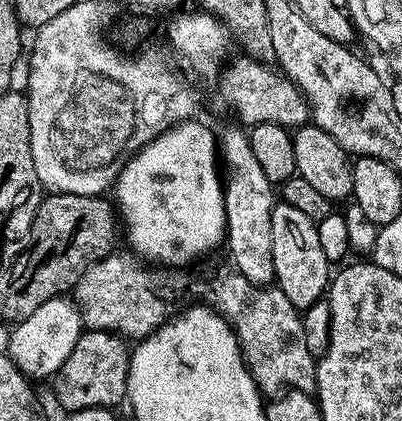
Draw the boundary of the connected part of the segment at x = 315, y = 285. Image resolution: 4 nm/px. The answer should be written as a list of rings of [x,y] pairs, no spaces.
[[[280,201],[272,208],[270,238],[274,244],[275,286],[286,293],[290,305],[303,309],[325,298],[330,282],[330,264],[318,241],[317,220],[306,217],[294,205]]]

